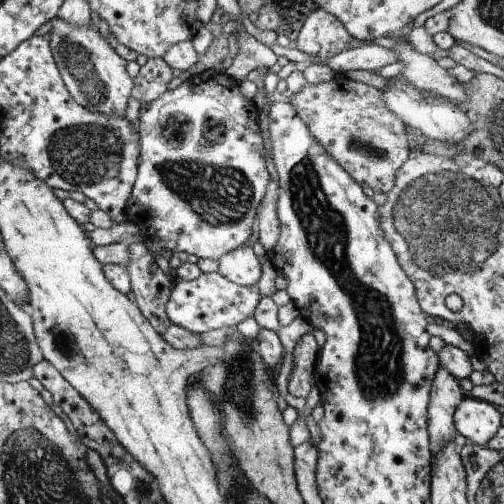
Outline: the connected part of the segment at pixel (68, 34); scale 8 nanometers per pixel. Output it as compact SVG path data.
M59 16L50 20L52 30L48 33L51 36L51 48L55 55L55 63L62 73L64 84L71 91L77 103L84 105L97 113L114 113L118 116L125 116L126 104L133 92L132 78L126 72L126 60L122 60L110 46L109 42L100 35L92 22L89 25L76 27L68 24Z

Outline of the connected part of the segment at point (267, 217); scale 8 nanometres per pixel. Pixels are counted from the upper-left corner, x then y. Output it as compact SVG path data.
M271 182L267 195L264 195L263 206L259 208L257 220L258 240L270 255L278 242L281 230L277 215L278 182Z

